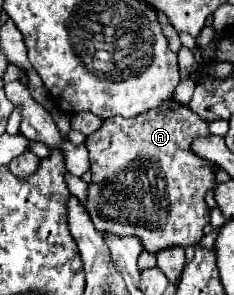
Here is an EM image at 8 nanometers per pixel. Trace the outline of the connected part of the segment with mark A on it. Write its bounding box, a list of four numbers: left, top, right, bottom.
[86,101,216,253]

